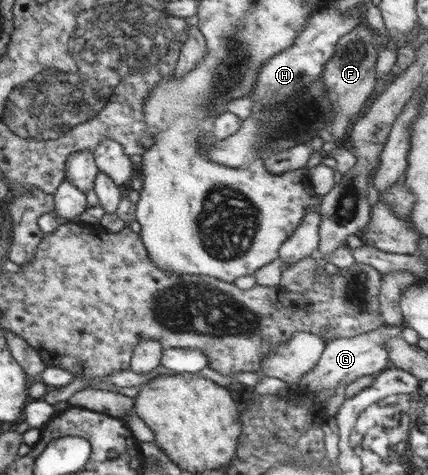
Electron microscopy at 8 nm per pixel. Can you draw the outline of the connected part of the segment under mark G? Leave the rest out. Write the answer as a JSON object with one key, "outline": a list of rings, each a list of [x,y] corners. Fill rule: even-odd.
{"outline":[[[380,326],[374,332],[368,332],[354,336],[352,338],[337,338],[326,342],[326,346],[320,360],[316,366],[300,378],[297,384],[304,387],[308,392],[317,395],[322,389],[334,388],[339,390],[340,384],[350,384],[350,382],[360,378],[360,376],[375,376],[384,369],[389,368],[390,357],[384,345],[392,338],[401,337],[404,327],[401,326]]]}

